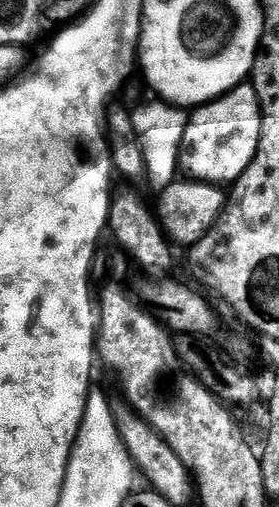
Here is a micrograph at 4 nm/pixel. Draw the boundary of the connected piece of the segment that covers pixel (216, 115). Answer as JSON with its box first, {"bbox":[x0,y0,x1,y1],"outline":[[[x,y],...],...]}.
{"bbox":[178,85,262,185],"outline":[[[239,85],[225,98],[207,104],[195,115],[198,116],[180,135],[178,165],[181,174],[191,175],[194,178],[191,180],[198,183],[233,185],[248,165],[252,165],[262,136],[262,110],[253,86]]]}

